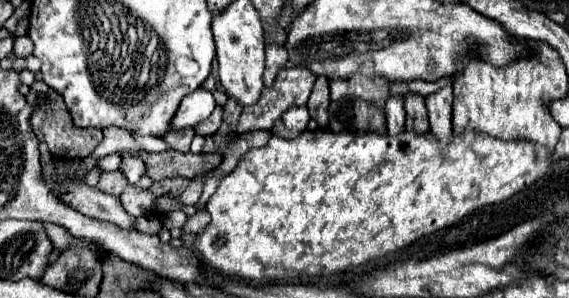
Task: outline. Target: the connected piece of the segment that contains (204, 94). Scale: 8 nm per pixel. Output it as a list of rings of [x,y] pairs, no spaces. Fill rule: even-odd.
[[[198,88],[192,94],[184,96],[184,100],[180,102],[178,114],[172,120],[172,128],[188,128],[188,126],[196,126],[202,120],[206,120],[212,110],[216,108],[216,100],[212,96],[212,92]]]

